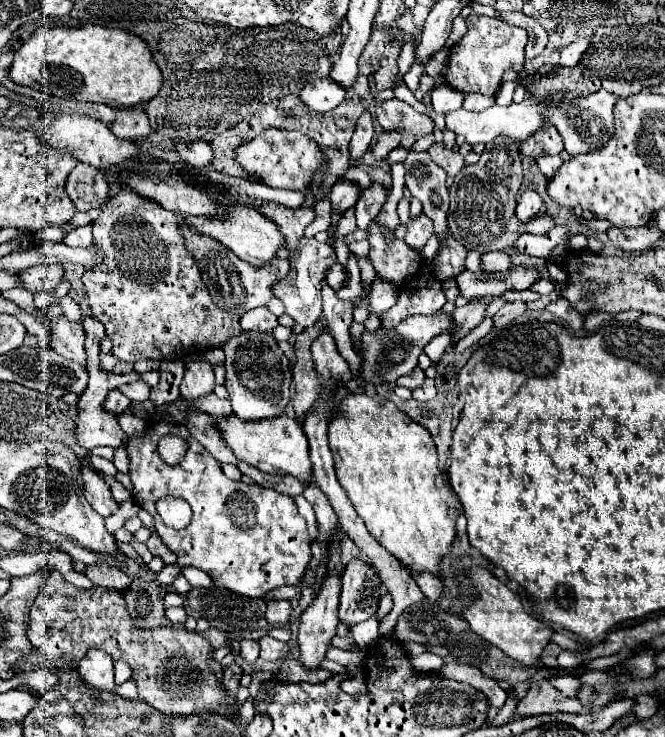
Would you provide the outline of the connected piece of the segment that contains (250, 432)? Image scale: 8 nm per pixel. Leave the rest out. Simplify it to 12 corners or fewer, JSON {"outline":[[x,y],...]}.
{"outline":[[220,418],[236,458],[266,474],[312,482],[302,426]]}

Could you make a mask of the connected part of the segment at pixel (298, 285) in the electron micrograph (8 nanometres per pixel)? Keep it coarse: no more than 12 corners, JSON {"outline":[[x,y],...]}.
{"outline":[[302,238],[274,296],[304,328],[322,316],[320,280],[336,264],[326,242]]}

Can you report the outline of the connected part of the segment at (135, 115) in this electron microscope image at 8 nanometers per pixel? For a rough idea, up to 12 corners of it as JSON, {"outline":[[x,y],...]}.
{"outline":[[144,110],[116,112],[112,134],[122,140],[148,136],[150,122]]}

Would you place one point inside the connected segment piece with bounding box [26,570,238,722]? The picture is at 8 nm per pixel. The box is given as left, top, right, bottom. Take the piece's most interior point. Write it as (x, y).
(174, 669)

